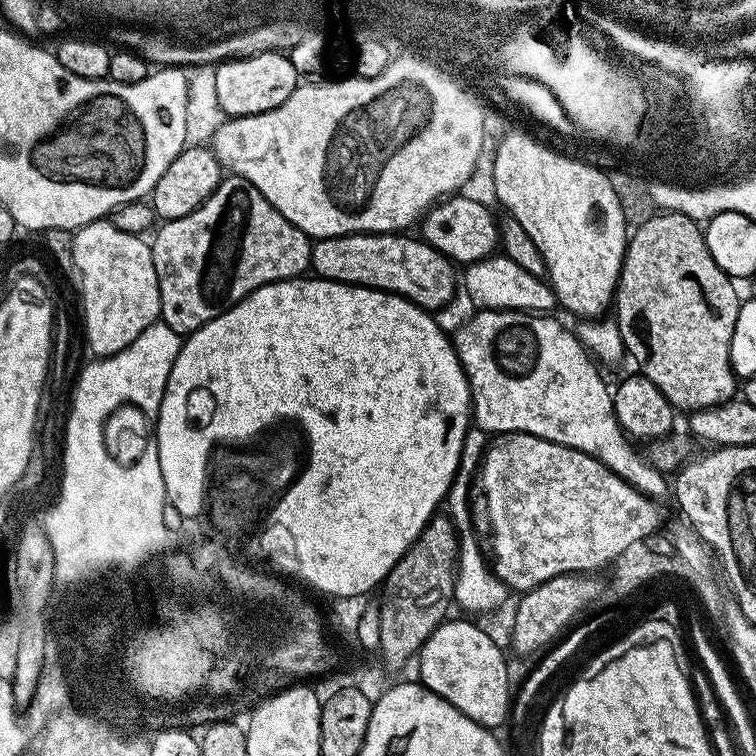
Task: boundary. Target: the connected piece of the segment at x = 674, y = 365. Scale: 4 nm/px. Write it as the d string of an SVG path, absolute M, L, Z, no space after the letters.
M664 210L656 215L660 216L652 216L649 220L642 221L637 228L635 225L634 231L628 237L620 280L616 283L614 319L624 343L625 353L629 357L632 355L636 359L637 366L640 367L637 368L639 375L650 378L650 382L654 382L654 386L658 386L658 390L662 390L662 394L671 402L673 409L685 408L685 413L691 414L703 408L717 408L720 404L733 399L738 392L738 377L732 371L732 363L730 362L730 338L734 338L734 322L738 322L738 310L742 303L742 296L736 293L737 285L732 277L720 269L718 262L714 262L714 258L710 258L710 250L706 250L706 242L704 241L704 229L697 221L691 220L681 212Z

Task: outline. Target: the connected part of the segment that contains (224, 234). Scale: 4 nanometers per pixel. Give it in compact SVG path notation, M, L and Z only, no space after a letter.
M228 174L221 179L210 198L206 198L206 202L193 212L161 223L155 229L150 245L161 294L159 319L176 332L191 334L206 322L218 318L227 308L234 307L239 300L245 300L263 284L303 277L312 262L313 241L289 220L282 218L282 214L278 214L278 210L274 210L274 206L270 206L270 202L266 202L266 198L250 182L241 176Z

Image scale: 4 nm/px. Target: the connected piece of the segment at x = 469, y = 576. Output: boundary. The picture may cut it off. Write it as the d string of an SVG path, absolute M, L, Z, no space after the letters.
M469 427L466 438L462 442L462 454L458 462L458 470L452 479L452 485L448 488L446 497L446 512L451 517L459 535L459 557L456 561L455 569L455 603L460 603L462 607L473 614L481 614L495 610L496 607L505 603L507 596L510 596L510 589L497 578L482 551L482 544L476 541L476 536L471 532L472 516L468 513L470 505L470 493L474 487L474 477L480 467L480 461L484 459L484 449L486 447L486 434L478 427Z

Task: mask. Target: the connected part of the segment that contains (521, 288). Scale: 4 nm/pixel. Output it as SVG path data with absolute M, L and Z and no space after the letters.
M489 254L463 269L462 292L477 304L477 309L548 314L553 311L552 307L557 307L555 292L541 277L526 274L507 254L495 255Z

